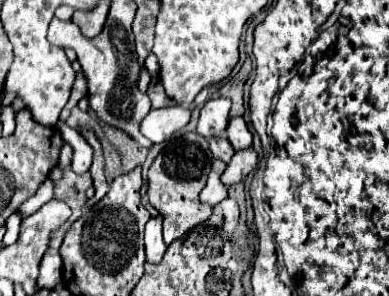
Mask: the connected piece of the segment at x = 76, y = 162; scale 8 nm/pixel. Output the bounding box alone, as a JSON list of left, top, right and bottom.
[56,121,92,174]

